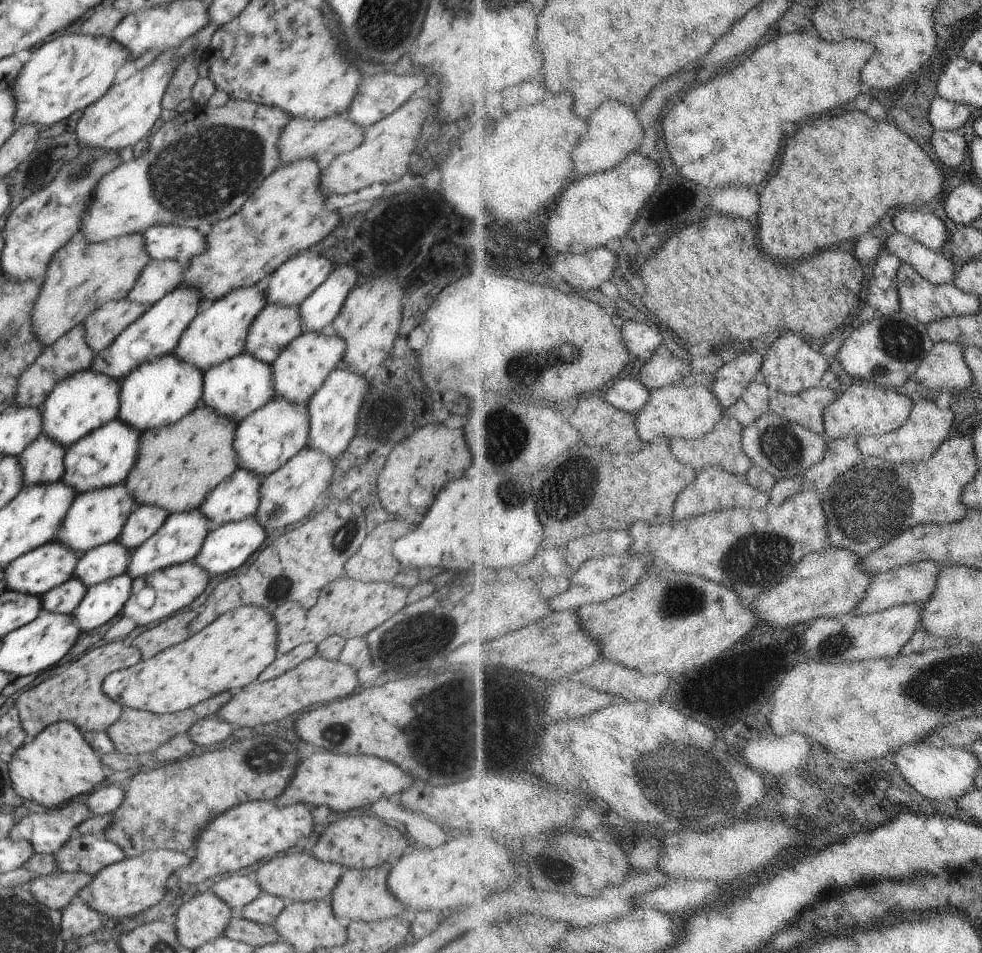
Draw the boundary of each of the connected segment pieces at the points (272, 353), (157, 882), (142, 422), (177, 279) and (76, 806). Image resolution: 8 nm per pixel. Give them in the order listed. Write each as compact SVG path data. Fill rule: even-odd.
M266 305L250 325L245 350L272 366L278 355L304 332L300 305Z
M151 849L135 857L126 857L117 863L105 866L93 875L92 882L87 884L77 895L104 918L110 916L132 916L142 910L149 910L162 900L168 890L166 880L174 871L185 867L190 858L173 849Z
M174 352L138 365L120 382L121 399L117 418L142 432L178 422L182 416L192 412L196 404L201 404L203 374L192 363L180 360Z
M152 259L140 273L136 284L127 294L128 300L147 306L176 290L183 282L186 265L177 260Z
M70 802L62 808L29 813L11 828L8 838L15 841L27 840L34 853L53 855L76 834L75 828L88 818L89 810L84 803Z

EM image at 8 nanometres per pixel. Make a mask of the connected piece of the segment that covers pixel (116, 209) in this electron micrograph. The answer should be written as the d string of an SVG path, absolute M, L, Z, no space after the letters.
M232 98L228 99L226 104L219 106L219 108L208 110L208 112L204 110L204 112L200 112L200 115L196 114L194 110L192 110L192 112L180 113L176 118L166 122L153 136L149 136L150 146L148 152L139 158L124 161L112 172L106 173L106 176L103 176L93 190L91 200L87 205L87 212L83 215L83 223L79 232L85 236L86 240L93 241L94 243L107 241L116 237L133 235L134 233L142 233L156 225L180 225L198 229L204 234L209 233L215 223L232 216L234 212L238 212L246 200L250 198L254 189L258 188L258 185L262 184L262 181L266 180L266 177L270 176L270 173L273 173L281 164L279 140L285 126L292 119L293 116L287 114L287 112L282 109Z

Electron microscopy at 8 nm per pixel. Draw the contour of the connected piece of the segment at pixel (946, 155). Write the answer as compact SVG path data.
M934 131L931 135L932 152L938 155L940 162L950 168L962 164L966 152L966 142L956 131Z

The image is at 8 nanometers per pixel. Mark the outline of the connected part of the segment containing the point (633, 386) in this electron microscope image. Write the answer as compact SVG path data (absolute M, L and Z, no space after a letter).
M641 377L618 380L606 394L606 399L619 409L636 413L642 412L651 401L652 392Z

